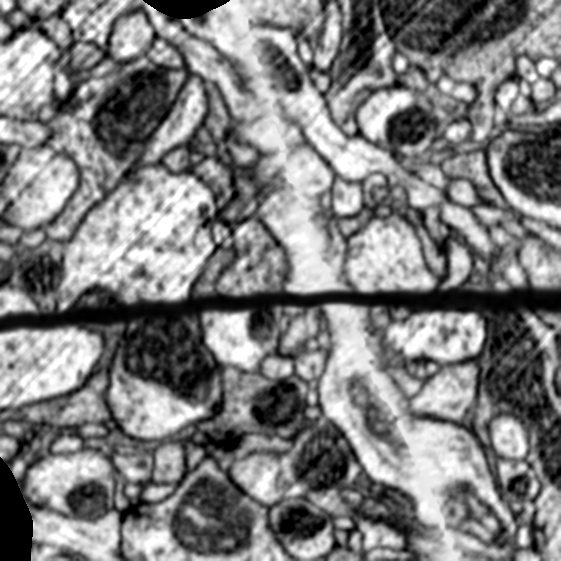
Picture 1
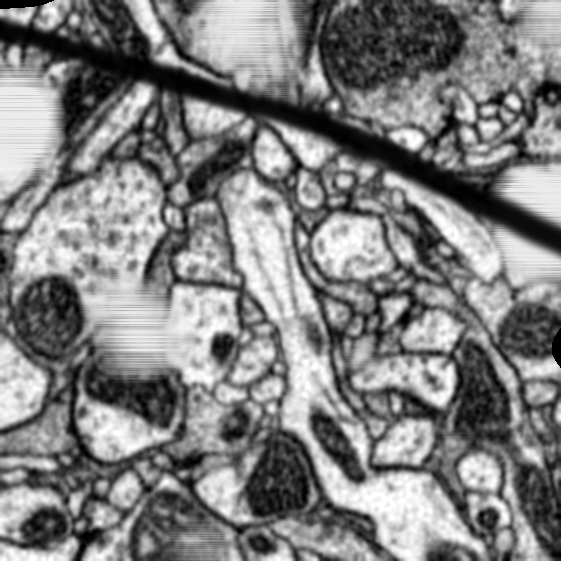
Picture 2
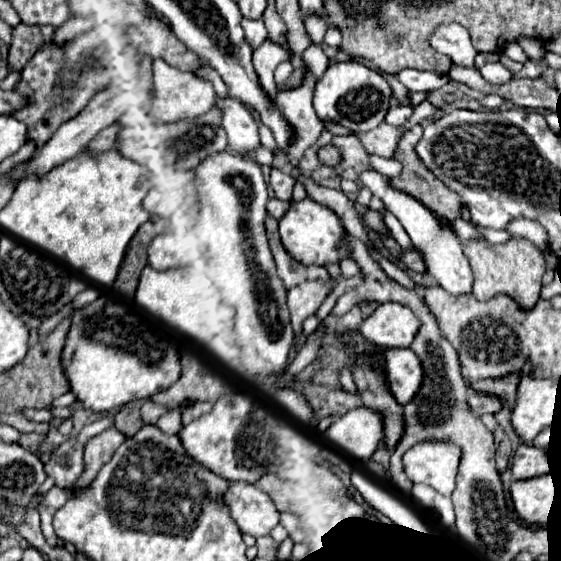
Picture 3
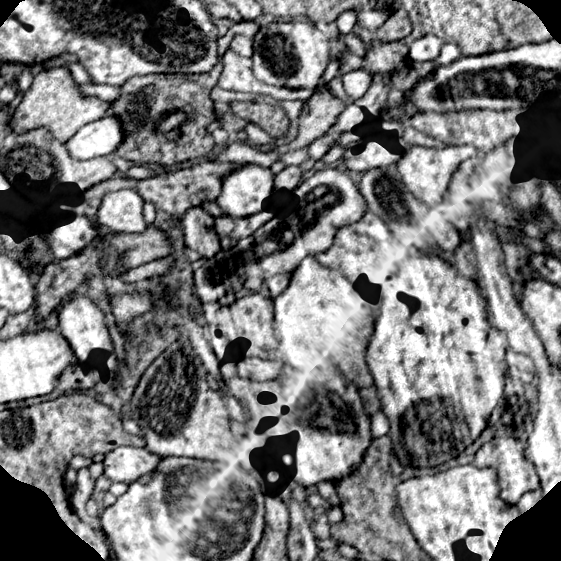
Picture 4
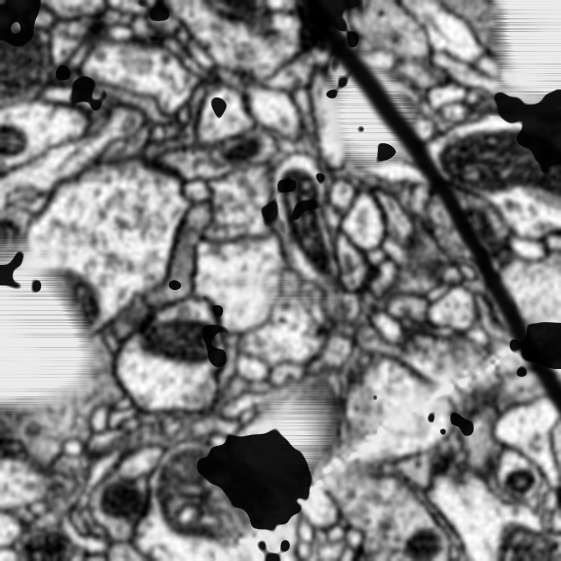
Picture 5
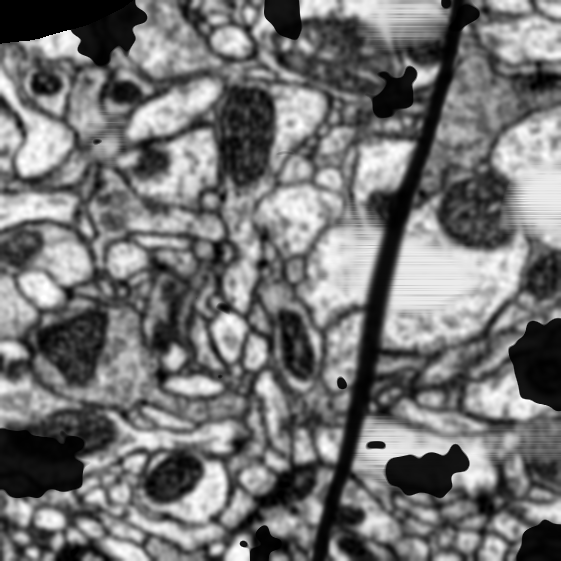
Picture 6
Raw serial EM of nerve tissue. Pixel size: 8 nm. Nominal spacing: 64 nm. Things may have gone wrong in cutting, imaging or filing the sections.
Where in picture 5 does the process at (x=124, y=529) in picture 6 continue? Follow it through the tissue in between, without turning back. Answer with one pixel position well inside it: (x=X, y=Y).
(x=459, y=73)

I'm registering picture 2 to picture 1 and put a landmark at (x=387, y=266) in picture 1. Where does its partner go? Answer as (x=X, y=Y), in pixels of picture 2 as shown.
(x=352, y=253)

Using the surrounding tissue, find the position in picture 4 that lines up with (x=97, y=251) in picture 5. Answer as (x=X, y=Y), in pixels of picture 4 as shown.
(x=433, y=373)

